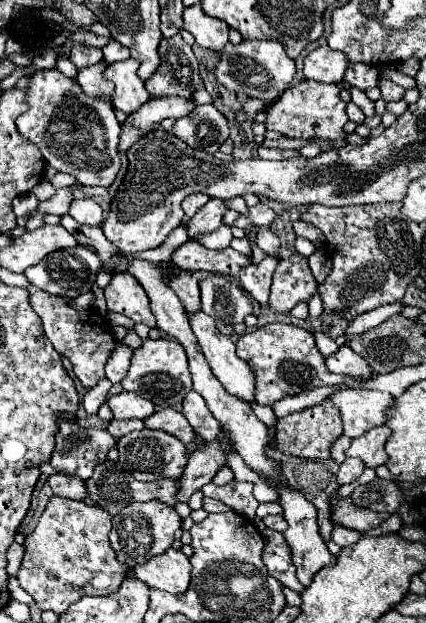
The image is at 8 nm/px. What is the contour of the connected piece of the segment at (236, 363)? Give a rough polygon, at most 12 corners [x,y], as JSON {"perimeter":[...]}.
{"perimeter":[[188,314],[212,374],[254,404],[256,376],[208,314]]}

